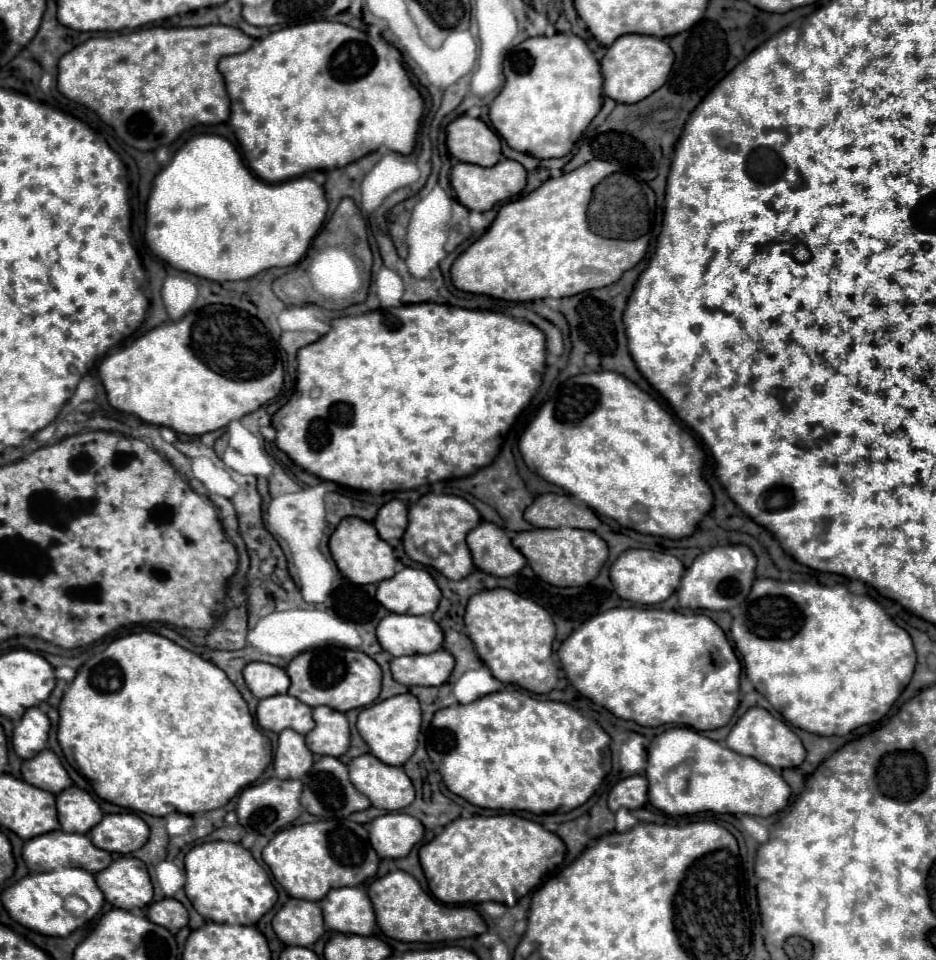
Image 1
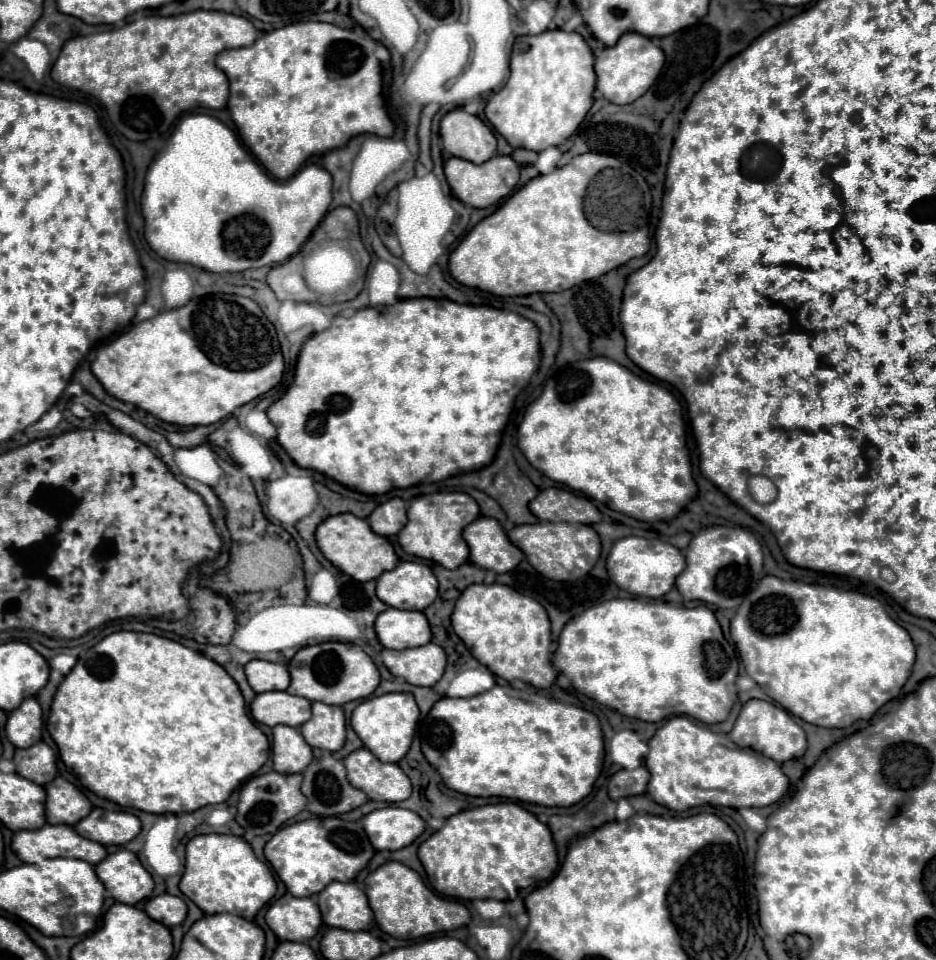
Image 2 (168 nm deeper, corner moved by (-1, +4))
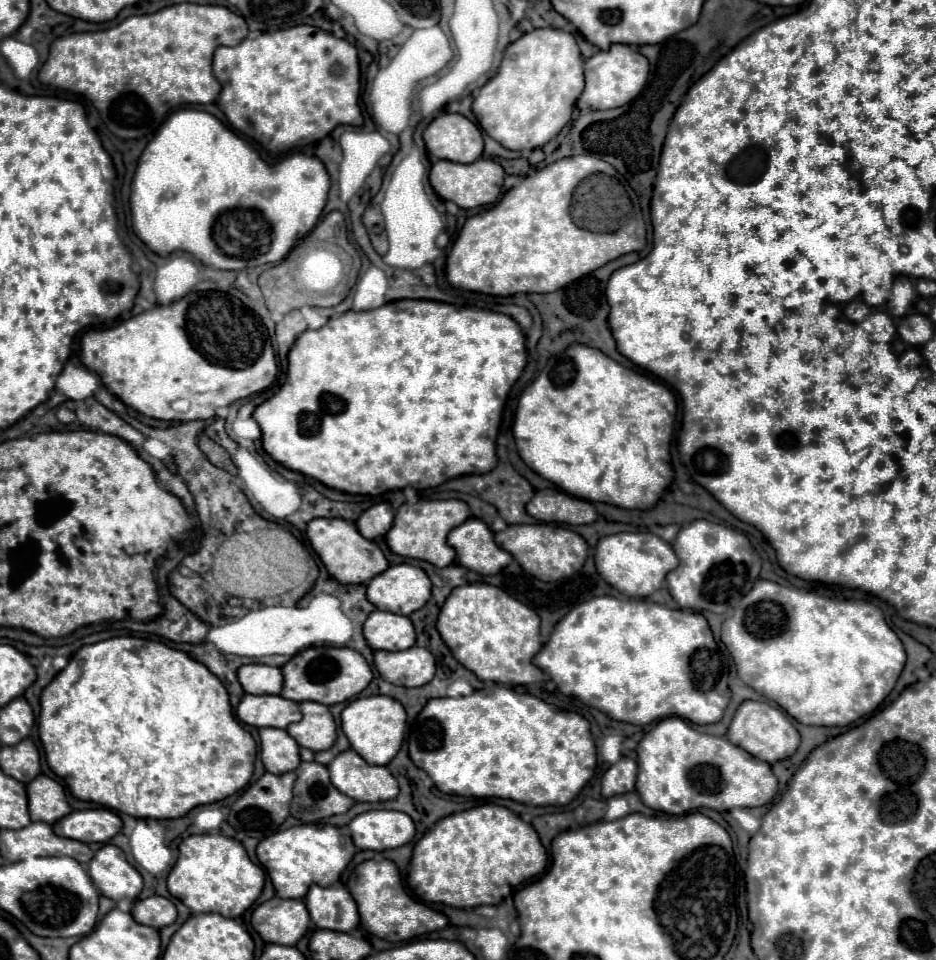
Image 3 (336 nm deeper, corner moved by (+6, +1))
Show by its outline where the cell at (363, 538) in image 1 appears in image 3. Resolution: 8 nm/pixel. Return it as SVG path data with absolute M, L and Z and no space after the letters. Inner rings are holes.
M313 518L307 524L307 538L309 538L313 550L317 552L317 556L321 558L321 562L325 564L327 572L339 584L365 584L371 578L375 578L375 574L381 574L389 566L381 548L375 542L363 538L359 534L359 530L355 530L355 524L349 520Z

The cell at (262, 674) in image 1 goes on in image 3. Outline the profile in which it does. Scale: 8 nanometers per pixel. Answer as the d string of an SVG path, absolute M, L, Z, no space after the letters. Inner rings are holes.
M265 664L241 666L237 678L247 694L279 694L283 688L281 668Z

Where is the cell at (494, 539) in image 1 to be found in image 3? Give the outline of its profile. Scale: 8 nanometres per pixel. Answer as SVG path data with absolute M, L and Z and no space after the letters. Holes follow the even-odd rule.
M469 518L451 534L447 536L447 542L457 552L457 562L469 570L475 570L477 574L499 574L513 556L505 550L501 550L495 540L489 526L479 518Z

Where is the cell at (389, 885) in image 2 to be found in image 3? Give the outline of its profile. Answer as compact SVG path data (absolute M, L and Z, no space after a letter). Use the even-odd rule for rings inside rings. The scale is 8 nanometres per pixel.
M365 860L352 872L348 881L349 892L357 902L359 918L363 928L383 940L389 942L405 942L413 940L419 934L429 934L435 930L445 928L449 922L443 914L435 912L433 908L415 902L403 888L401 876L397 866L391 860Z

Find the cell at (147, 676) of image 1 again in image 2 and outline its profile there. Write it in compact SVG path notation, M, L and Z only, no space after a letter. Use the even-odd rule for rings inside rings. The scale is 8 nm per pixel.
M116 631L108 637L104 637L74 665L74 669L58 685L46 727L58 745L60 759L64 761L64 765L68 769L72 769L80 777L82 785L88 791L92 791L98 797L104 797L108 801L114 801L122 807L132 807L132 809L140 809L140 811L156 813L156 815L160 815L160 813L174 813L174 815L192 813L206 805L224 803L232 795L234 789L238 789L242 783L246 783L266 763L268 749L270 749L268 737L248 717L246 703L244 703L242 693L238 691L238 685L234 683L234 679L230 679L230 675L226 675L226 671L222 671L222 667L218 667L218 663L214 663L212 659L206 659L206 655L192 651L172 639L148 635L148 633L134 633L134 631Z

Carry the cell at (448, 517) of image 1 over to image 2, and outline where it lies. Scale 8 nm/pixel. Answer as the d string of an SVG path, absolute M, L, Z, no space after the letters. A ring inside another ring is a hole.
M430 493L410 501L408 523L398 533L402 549L420 559L440 563L446 569L458 569L468 561L468 547L462 539L462 531L480 515L478 503L466 493Z

